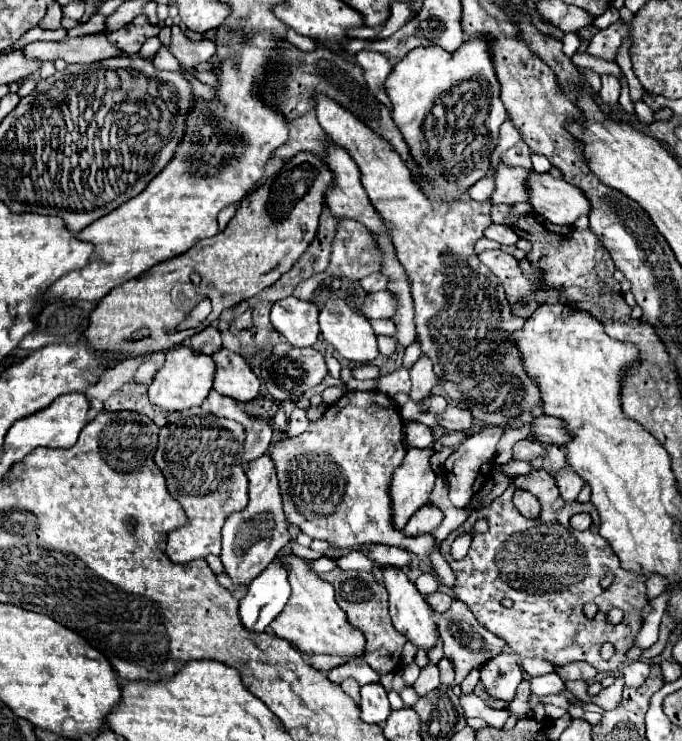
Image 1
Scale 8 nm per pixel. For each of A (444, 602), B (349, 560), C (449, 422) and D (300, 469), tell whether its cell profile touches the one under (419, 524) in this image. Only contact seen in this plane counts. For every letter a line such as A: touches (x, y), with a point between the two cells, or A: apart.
A: apart
B: apart
C: apart
D: touches (416, 534)

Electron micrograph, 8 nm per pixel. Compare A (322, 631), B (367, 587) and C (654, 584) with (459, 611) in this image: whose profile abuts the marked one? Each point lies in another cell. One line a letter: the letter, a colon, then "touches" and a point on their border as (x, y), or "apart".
A: apart
B: apart
C: apart

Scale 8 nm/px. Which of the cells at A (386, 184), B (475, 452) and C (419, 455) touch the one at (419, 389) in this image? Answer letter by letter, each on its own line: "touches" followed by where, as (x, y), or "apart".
A: touches (432, 365)
B: apart
C: apart

